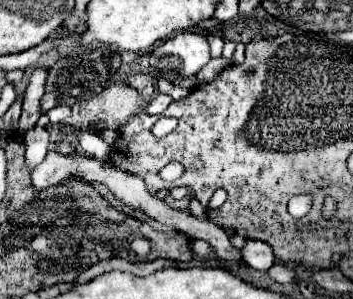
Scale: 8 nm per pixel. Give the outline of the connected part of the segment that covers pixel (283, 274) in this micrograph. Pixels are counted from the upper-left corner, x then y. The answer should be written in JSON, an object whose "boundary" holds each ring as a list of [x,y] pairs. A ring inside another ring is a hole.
{"boundary":[[[272,265],[270,269],[268,269],[268,275],[276,281],[276,283],[290,283],[290,281],[294,281],[294,273],[288,269],[288,267],[284,267],[284,265]]]}

